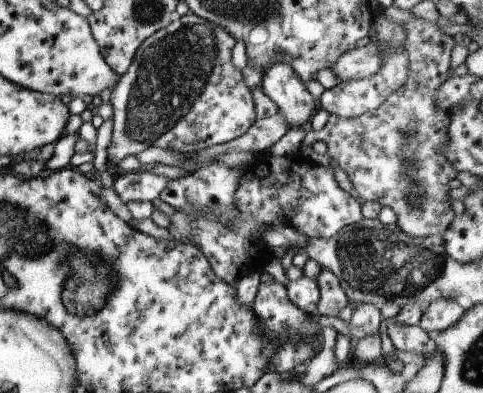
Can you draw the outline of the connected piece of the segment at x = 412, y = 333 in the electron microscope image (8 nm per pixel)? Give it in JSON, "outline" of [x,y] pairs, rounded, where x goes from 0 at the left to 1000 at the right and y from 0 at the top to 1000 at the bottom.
{"outline":[[[810,817],[799,827],[799,847],[822,891],[861,901],[888,901],[903,885],[884,847],[863,827],[832,827]]]}

